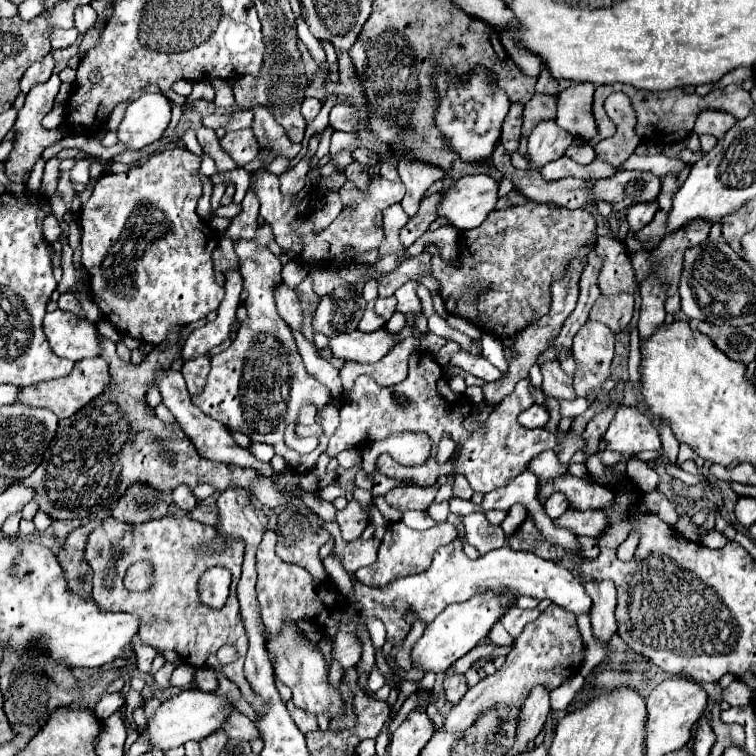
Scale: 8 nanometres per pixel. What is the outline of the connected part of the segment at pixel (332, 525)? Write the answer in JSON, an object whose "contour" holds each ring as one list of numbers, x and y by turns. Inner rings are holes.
{"contour":[[318,517,319,524,327,530,334,538,334,551,332,551,332,557,338,557,342,567,354,575,356,569,364,567,364,565,370,565,376,561,376,553,378,553,378,545,380,541,378,539,368,539,368,541,352,541,352,543,346,543,341,536,340,528,336,521,325,522]]}

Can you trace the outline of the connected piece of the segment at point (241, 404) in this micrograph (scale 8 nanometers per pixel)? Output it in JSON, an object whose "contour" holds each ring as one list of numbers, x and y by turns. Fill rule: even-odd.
{"contour":[[256,239,234,241,234,253,244,277,244,289,248,291,248,321,240,325,232,345,224,353,212,357,212,371,202,395,194,401,194,405,200,407,208,417,222,421,230,431,240,431,252,441,272,445,274,451,282,455,296,473,304,473,312,469,318,455,326,451,328,439,320,437,318,447,310,455,298,455,284,443,284,429,290,423,298,423,298,411,304,405,328,403,330,391,306,373,290,327,276,311,272,287,282,281,280,259,266,247,258,247]]}

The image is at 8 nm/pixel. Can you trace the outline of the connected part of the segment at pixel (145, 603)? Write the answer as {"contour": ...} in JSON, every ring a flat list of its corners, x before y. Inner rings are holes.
{"contour":[[106,517,96,529,86,547,86,561,94,571,94,601,100,609,106,611,128,611,142,619,142,629,139,637,142,643,166,651,172,649,180,653,182,659,186,659,188,665,194,667,220,667,220,661,216,657,216,651,224,645,230,645,238,651,238,659,230,665,224,665,224,675,238,685,244,699,258,709,260,713,266,713,266,701,262,697,254,697,254,689,250,689,248,681,244,679,244,659,248,651,246,641,246,629,242,625,240,617,240,605,236,599,236,583,241,576,241,565,244,557,244,542,242,539,230,541,224,539,224,549,220,553,204,553,208,545,216,543,220,539,216,527,192,521,188,517,164,517,156,521,148,521,142,525,130,525,122,523,114,517],[112,559,116,559,114,568,118,574,118,587,104,589,102,577,112,565],[148,559,154,567,152,585,148,591,132,593,124,587,122,579,126,575,126,569,136,563],[212,567,226,567,232,573,232,585,230,585,228,601,222,609,210,609,208,605,202,605,198,597,198,581,206,569]]}

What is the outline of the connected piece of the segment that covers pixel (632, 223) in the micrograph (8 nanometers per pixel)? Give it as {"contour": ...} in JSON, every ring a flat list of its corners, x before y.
{"contour":[[638,203,638,205,632,205,628,209,628,231,634,235,638,233,638,229,646,227,648,221,654,217,658,209,658,203]]}

